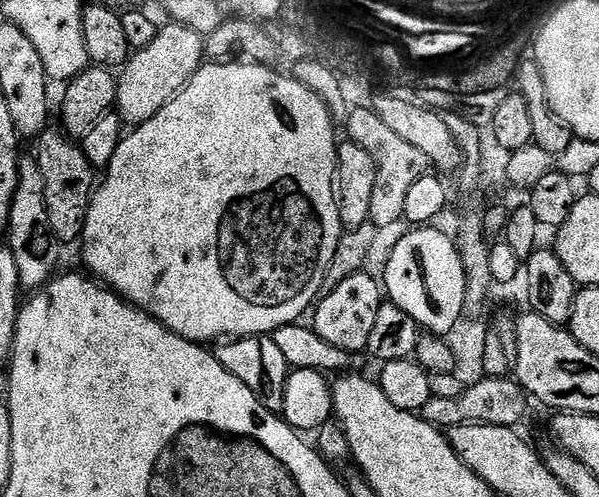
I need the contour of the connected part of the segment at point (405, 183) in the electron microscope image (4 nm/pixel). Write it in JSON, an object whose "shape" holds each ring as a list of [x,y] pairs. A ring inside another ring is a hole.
{"shape":[[[356,106],[349,112],[344,124],[344,130],[347,131],[349,142],[360,145],[360,149],[376,161],[376,186],[372,192],[372,213],[370,222],[379,229],[385,227],[394,227],[397,223],[403,222],[404,204],[406,194],[412,190],[412,184],[420,181],[431,170],[428,157],[416,149],[409,141],[403,141],[392,128],[380,117],[376,117],[373,106]]]}

